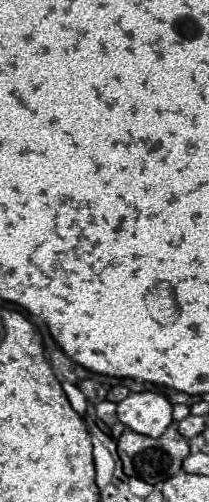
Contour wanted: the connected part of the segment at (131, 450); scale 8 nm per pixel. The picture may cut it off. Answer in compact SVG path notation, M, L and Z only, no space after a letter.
M173 421L165 433L161 437L149 437L149 435L141 435L135 433L131 429L123 431L119 441L117 441L117 451L119 451L119 459L123 465L123 473L127 477L137 477L143 479L151 485L163 483L165 479L169 479L171 475L175 475L181 469L181 461L183 457L189 455L189 441L177 431L177 423Z

